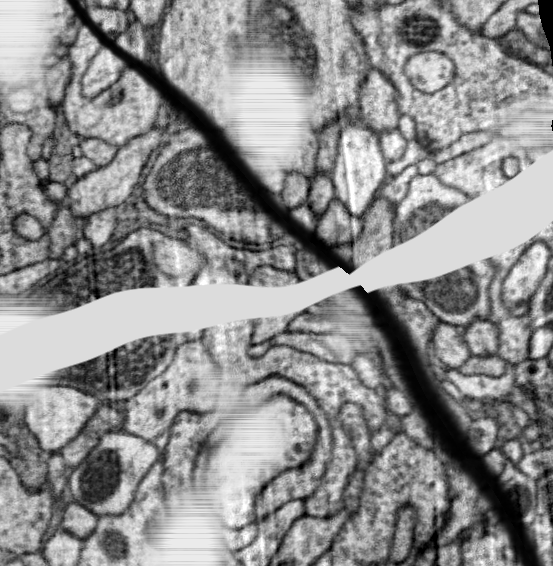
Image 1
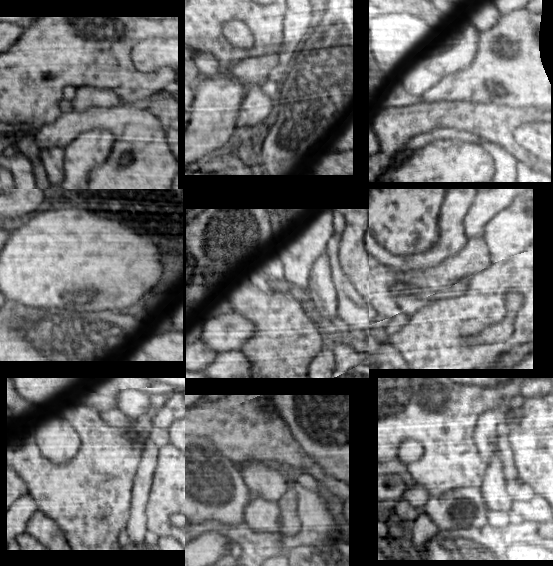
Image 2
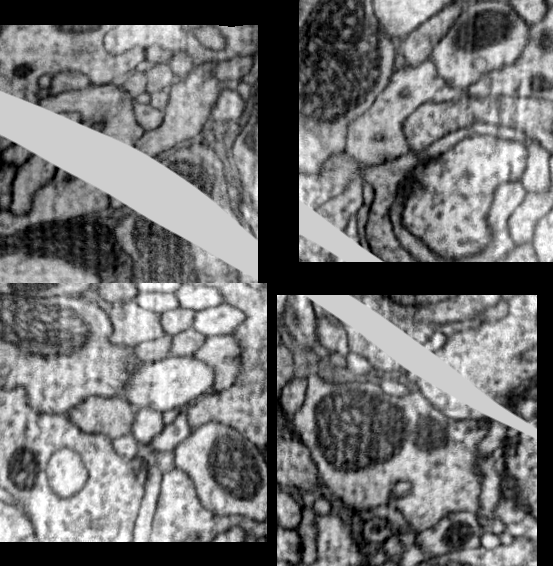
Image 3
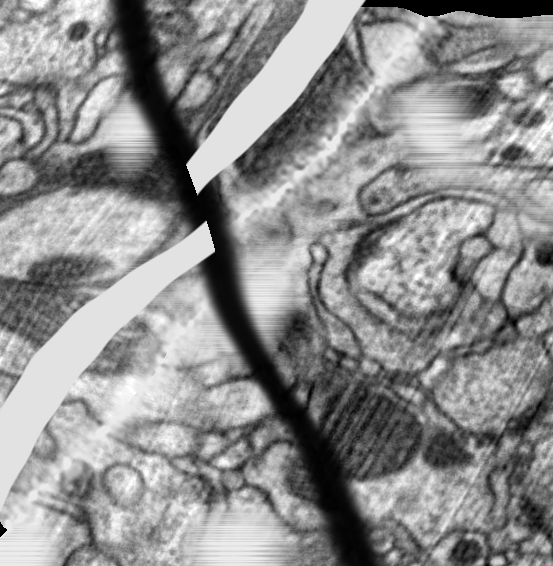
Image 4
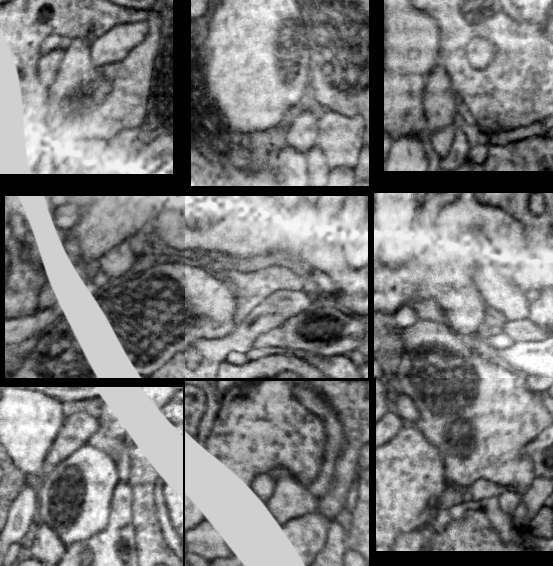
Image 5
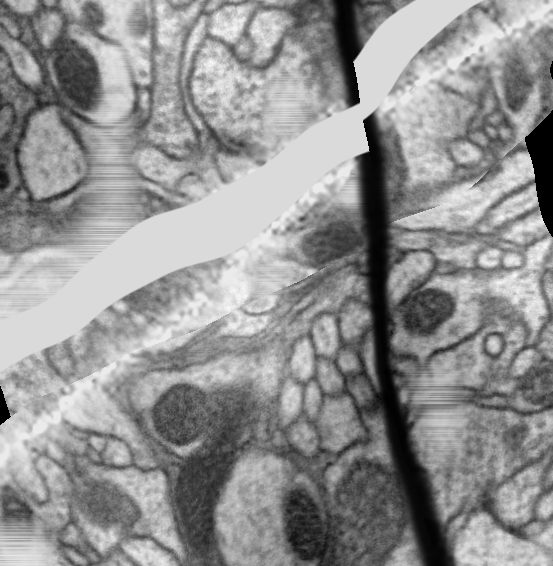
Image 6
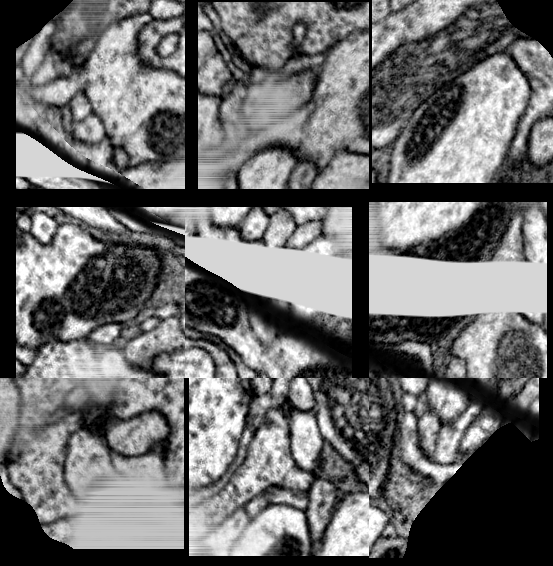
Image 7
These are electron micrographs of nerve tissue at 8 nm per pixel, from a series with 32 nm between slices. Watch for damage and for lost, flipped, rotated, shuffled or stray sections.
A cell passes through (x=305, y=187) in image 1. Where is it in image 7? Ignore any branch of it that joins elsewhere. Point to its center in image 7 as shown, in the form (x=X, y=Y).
(x=280, y=227)

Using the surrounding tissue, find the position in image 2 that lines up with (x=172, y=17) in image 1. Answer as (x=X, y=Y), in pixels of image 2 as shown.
(x=34, y=223)

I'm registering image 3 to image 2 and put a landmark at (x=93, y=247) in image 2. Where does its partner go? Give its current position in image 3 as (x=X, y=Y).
(x=33, y=282)

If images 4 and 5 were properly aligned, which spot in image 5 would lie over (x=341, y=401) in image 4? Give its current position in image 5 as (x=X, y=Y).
(x=408, y=358)

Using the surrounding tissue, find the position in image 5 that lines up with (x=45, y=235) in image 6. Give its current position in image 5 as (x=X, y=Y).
(x=16, y=352)

